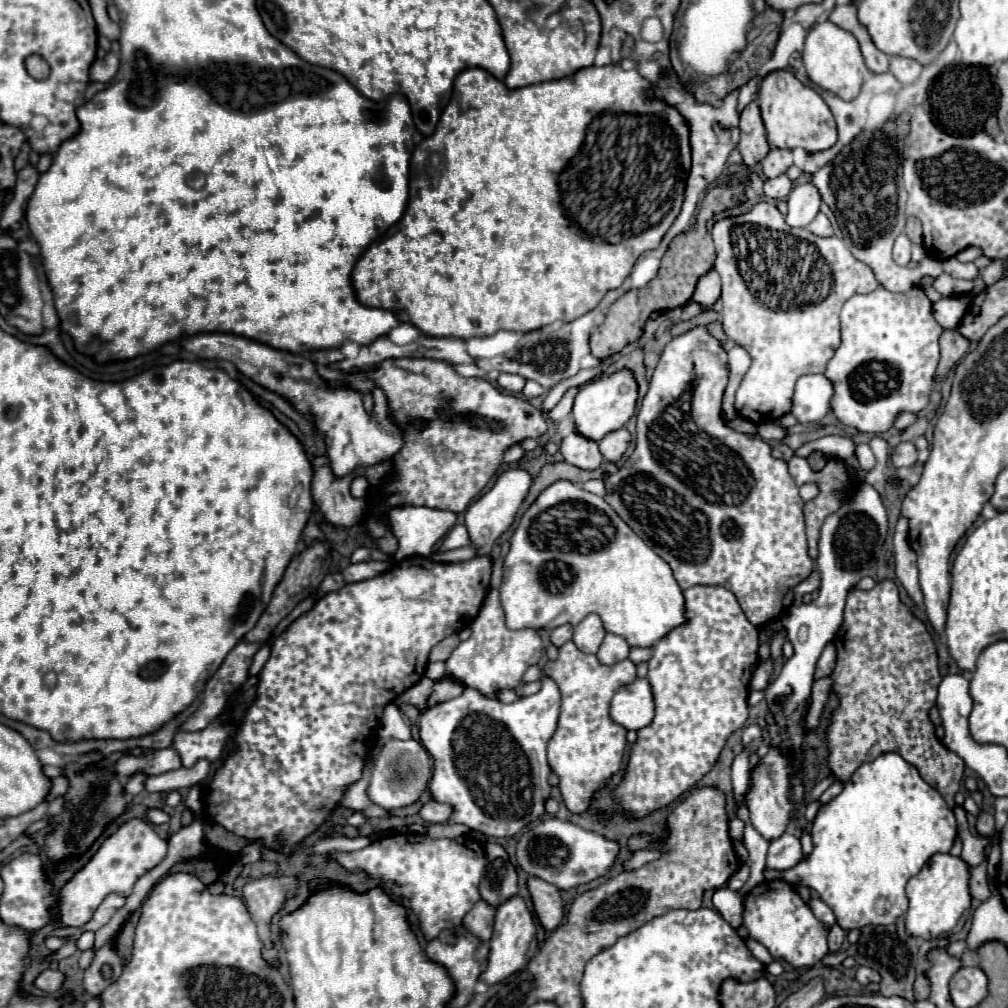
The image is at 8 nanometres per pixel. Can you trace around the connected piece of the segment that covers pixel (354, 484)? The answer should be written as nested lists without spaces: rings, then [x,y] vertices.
[[[355,477],[355,479],[351,481],[351,485],[349,485],[349,491],[351,491],[353,497],[365,497],[367,487],[369,487],[369,483],[367,483],[365,477]]]

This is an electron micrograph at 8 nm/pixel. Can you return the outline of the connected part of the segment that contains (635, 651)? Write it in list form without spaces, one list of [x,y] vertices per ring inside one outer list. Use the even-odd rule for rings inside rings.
[[[633,647],[631,653],[629,653],[629,659],[631,659],[635,665],[639,665],[639,663],[647,663],[651,655],[653,655],[653,649],[651,649],[651,647],[645,647],[645,649]]]

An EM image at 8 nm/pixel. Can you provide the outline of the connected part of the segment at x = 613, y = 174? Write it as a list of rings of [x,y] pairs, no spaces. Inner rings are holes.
[[[619,65],[607,67],[587,67],[577,71],[573,77],[545,81],[527,85],[521,89],[507,89],[503,81],[495,79],[485,69],[465,69],[459,73],[453,85],[453,95],[447,107],[441,111],[437,129],[431,137],[423,139],[411,157],[411,197],[403,217],[385,231],[385,235],[367,247],[357,261],[351,283],[357,291],[357,299],[365,307],[381,307],[395,311],[399,323],[409,323],[419,329],[423,335],[429,337],[457,337],[457,339],[471,339],[471,337],[487,337],[501,329],[529,333],[551,325],[555,321],[573,321],[589,311],[593,311],[607,291],[621,287],[625,277],[631,273],[637,257],[649,249],[657,249],[661,237],[671,227],[675,217],[681,211],[683,191],[685,191],[685,177],[689,175],[691,167],[691,151],[689,151],[689,129],[681,115],[669,107],[663,99],[653,99],[653,83],[643,79],[637,69],[621,69]],[[561,205],[565,205],[565,213],[573,217],[573,225],[567,221]]]

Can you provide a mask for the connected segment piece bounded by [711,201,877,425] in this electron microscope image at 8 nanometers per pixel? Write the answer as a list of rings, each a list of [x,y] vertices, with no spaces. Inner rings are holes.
[[[767,201],[755,203],[747,213],[737,217],[715,221],[711,235],[717,251],[713,269],[723,283],[723,331],[751,355],[751,367],[737,389],[735,409],[755,425],[777,421],[793,407],[795,381],[807,373],[823,373],[839,347],[839,311],[843,303],[857,293],[871,293],[877,289],[877,277],[873,277],[869,265],[857,261],[857,257],[849,253],[843,239],[821,239],[807,229],[789,227],[777,207]]]

